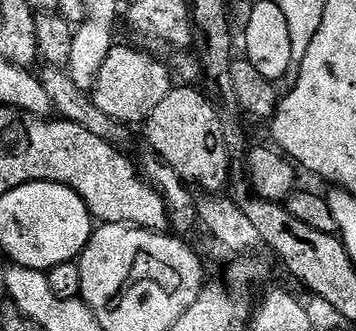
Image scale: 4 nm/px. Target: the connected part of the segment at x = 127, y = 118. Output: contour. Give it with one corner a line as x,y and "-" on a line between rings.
117,43
110,54
106,54
106,62
102,62
102,70
96,75
96,84
91,88
90,95
102,114
110,114
110,118
125,126
140,126
173,87
172,76
162,61
155,60
148,52
139,52
136,48

